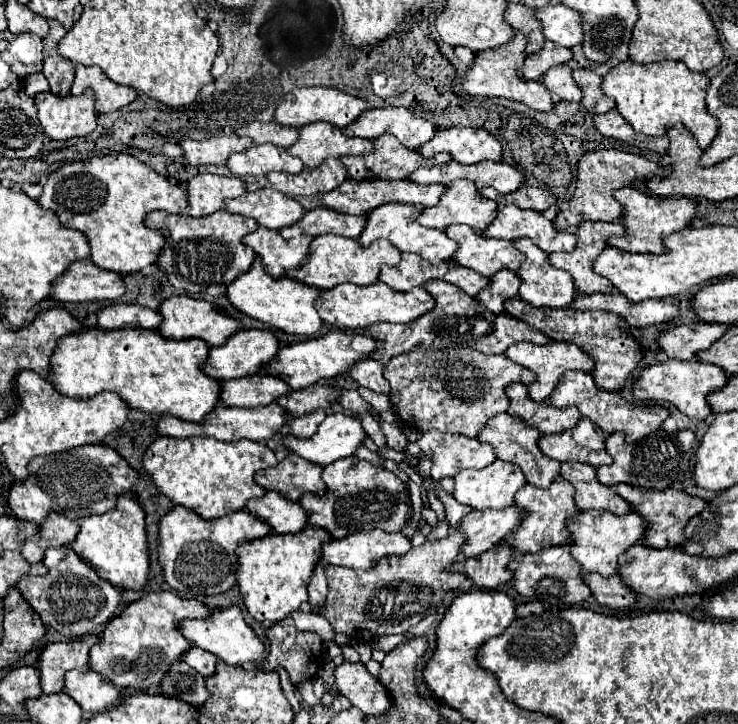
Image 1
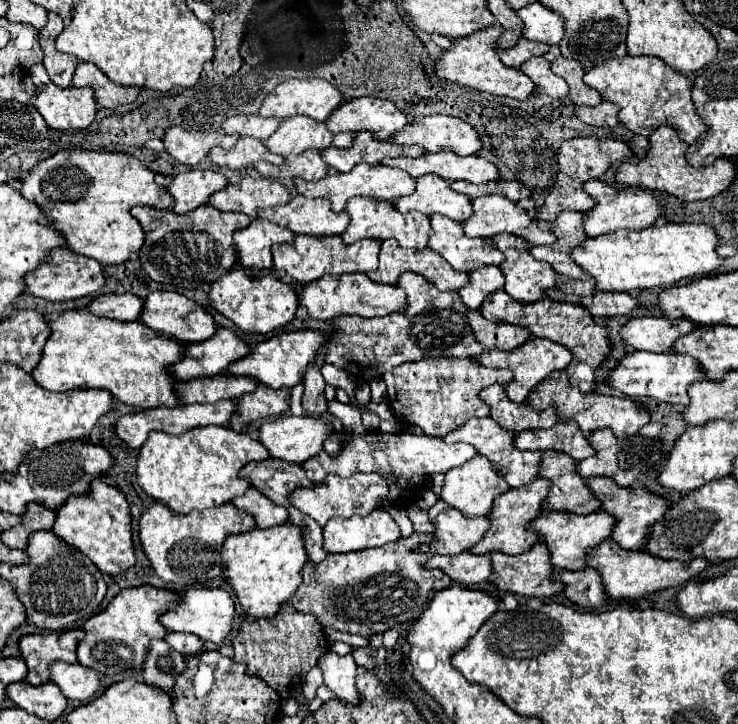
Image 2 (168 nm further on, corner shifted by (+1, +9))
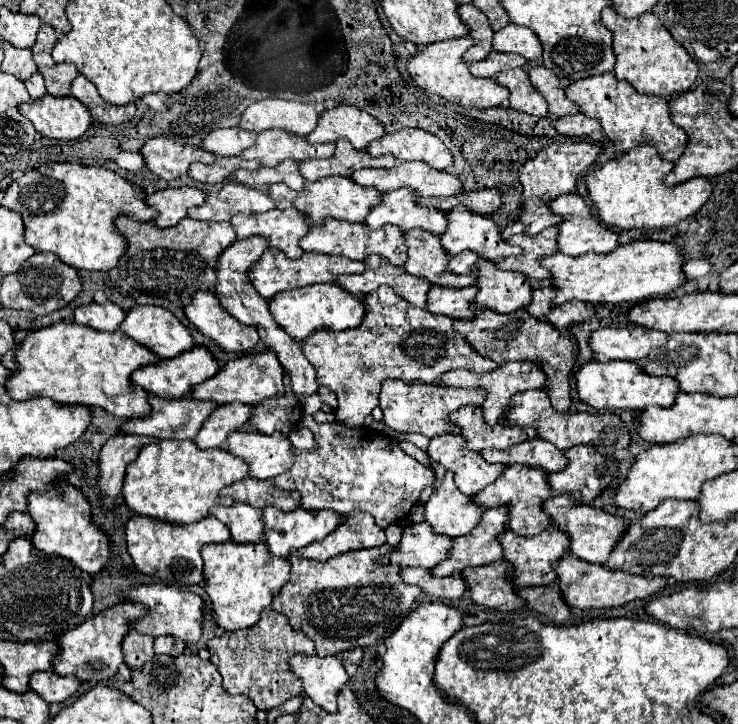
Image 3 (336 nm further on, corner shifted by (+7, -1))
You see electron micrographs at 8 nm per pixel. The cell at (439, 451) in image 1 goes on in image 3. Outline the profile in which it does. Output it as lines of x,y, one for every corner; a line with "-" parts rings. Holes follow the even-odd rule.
311,416
303,422
313,430
315,448
295,450
295,464
273,478
281,490
297,490
303,510
333,510
347,514
351,510
367,512
381,528
401,522
419,502
419,494
435,480
435,472
405,454
391,438
379,436
369,428
347,428
343,424
317,424

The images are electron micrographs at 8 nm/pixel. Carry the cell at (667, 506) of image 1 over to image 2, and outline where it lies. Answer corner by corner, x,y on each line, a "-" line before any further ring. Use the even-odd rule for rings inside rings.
605,476
589,478
587,484
591,492
601,500
601,508
615,516
617,520
611,538
627,550
643,550
645,538
649,538
649,526
653,526
653,522
661,522
665,510
669,508
669,502
663,496
649,492
647,488
621,488
611,478

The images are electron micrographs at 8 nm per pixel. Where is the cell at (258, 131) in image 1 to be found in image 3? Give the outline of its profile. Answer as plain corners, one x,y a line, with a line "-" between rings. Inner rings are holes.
221,128
213,130
201,142
201,148
213,156
239,156
245,148
255,142
257,134
241,128

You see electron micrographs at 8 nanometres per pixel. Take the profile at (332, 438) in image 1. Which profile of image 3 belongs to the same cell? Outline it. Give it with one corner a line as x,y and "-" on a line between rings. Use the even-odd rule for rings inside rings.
231,432
225,450
241,458
249,466
249,476
255,480
273,480
293,464
293,446
289,438
281,436
279,432
275,432
273,436
263,436
261,432

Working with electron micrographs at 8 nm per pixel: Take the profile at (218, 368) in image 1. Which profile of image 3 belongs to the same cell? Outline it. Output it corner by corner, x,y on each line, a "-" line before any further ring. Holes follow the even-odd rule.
193,346
191,350
187,350
175,358
159,360
157,364
149,364
149,366
135,370
131,374
131,382
135,388
143,388
145,392
149,392
153,396
163,396
163,398
171,400
171,398
185,398
189,394
191,386
209,380
211,376
217,374
217,370
219,370
219,364
215,362
215,358
205,348

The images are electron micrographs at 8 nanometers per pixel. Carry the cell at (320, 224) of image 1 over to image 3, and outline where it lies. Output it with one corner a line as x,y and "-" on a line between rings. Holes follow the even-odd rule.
273,208
263,214
239,214
231,218
231,226
237,232
237,240
249,236
263,236
267,238
269,248
277,248
289,258
303,256
299,240
303,238
303,232
309,230
303,214
295,208

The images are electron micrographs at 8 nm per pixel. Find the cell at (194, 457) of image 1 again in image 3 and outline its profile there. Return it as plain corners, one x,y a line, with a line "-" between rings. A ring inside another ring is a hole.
161,440
143,446
137,460
127,466
121,496
135,514
173,524
191,524
205,518
215,504
231,506
233,500
219,496
219,492
245,476
247,464
221,448
201,450
193,440

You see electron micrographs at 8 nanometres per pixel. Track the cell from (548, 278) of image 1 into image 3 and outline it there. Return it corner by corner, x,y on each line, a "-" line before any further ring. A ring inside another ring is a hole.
461,252
461,254
453,256
447,264
447,270
451,274
475,276
477,294
475,294
473,304
479,308
491,308
493,312
499,312
499,314
511,314
511,312
515,312
515,310
519,310
531,302
531,286
523,274
499,270
491,260
485,260
485,258
477,256
475,252

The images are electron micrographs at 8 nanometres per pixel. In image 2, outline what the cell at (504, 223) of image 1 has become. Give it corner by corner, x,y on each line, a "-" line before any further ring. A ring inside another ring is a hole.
479,196
473,198
473,216
463,224
465,234
471,238
491,238
495,234
501,232
509,232
515,236
525,238
531,246
539,246
539,244
553,244
555,242
555,234
549,226
541,224
539,220
533,220
527,216
527,212
523,208
519,208
515,202
511,202
509,198
501,198
501,196

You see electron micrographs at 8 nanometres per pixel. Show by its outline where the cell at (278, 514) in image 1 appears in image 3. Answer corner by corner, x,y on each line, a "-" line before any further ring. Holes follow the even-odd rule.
235,502
233,506
215,506
209,512
217,520
221,520
231,530
231,542
247,544
247,542
261,542
263,540
263,524
261,524
261,510
255,510
247,504

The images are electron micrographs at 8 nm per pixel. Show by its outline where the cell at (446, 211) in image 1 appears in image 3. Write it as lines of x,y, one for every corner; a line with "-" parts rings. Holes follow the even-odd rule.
407,188
385,192
381,202
371,208
365,218
371,230
383,228
385,224
399,226
401,230
421,228
431,234
443,234
447,228
447,218
435,208
425,208
415,202
415,196

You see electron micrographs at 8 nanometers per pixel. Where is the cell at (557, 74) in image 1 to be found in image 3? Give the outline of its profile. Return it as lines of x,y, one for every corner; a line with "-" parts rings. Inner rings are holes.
521,68
499,72
495,80
509,90
509,106
513,110
525,112
529,116
547,116
547,102
543,96
531,86
527,72

